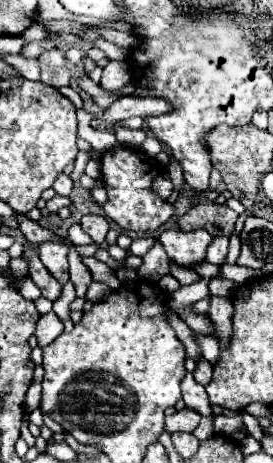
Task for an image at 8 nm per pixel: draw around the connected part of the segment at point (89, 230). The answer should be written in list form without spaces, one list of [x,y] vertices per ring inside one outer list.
[[[86,214],[86,216],[82,216],[80,224],[82,224],[82,230],[84,230],[96,244],[102,244],[104,238],[106,238],[106,232],[110,230],[108,220],[106,220],[104,216],[98,216],[98,214]]]

